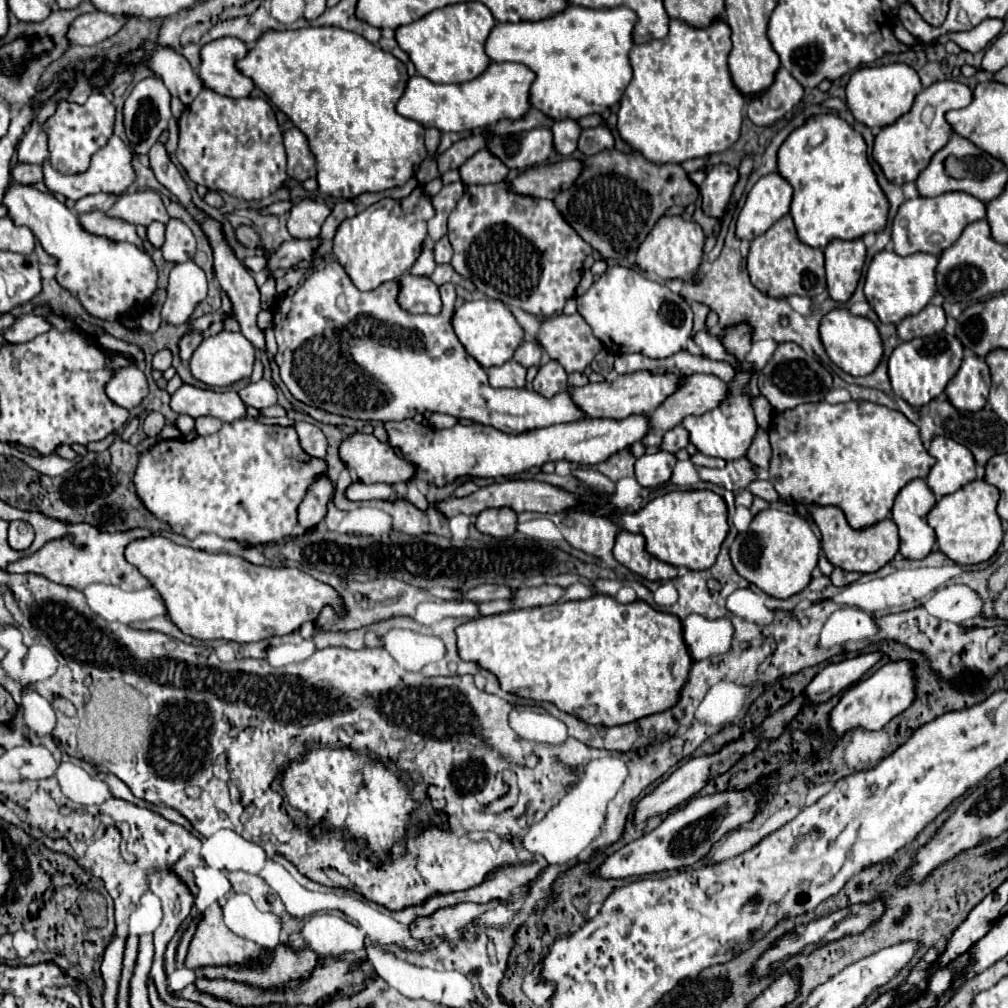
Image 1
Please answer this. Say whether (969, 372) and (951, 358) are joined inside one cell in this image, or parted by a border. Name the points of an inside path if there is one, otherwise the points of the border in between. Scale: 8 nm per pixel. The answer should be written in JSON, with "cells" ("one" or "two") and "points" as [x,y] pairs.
{"cells":"two","points":[[945,393],[948,383],[954,378],[954,375],[956,375],[956,373],[958,373],[958,371],[960,370],[963,359]]}

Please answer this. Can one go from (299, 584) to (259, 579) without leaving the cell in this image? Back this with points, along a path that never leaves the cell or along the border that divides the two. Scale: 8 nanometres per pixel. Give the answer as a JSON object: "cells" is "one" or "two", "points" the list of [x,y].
{"cells":"one","points":[[279,585]]}

